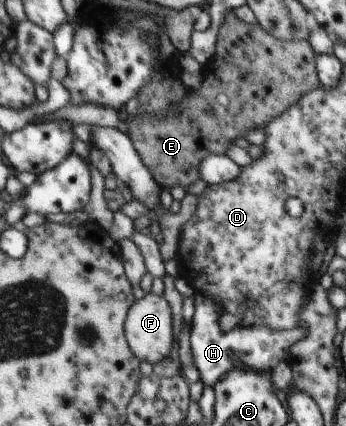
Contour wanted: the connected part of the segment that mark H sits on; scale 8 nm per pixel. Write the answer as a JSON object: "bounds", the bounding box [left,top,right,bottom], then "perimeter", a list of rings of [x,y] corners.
{"bounds":[190,292,306,387],"perimeter":[[[201,292],[193,295],[194,312],[190,321],[190,351],[192,353],[193,365],[198,370],[198,379],[202,385],[213,387],[221,376],[234,366],[235,362],[241,360],[246,368],[250,370],[271,370],[281,360],[287,357],[289,346],[304,336],[306,330],[295,326],[288,330],[269,331],[265,324],[252,326],[240,326],[237,324],[229,331],[219,329],[219,317],[223,311],[219,309],[220,303],[207,297]]]}

